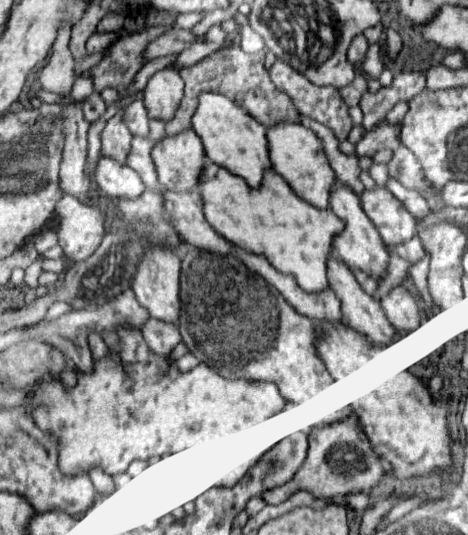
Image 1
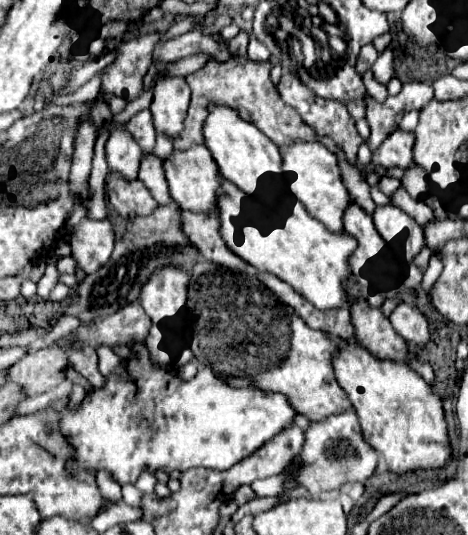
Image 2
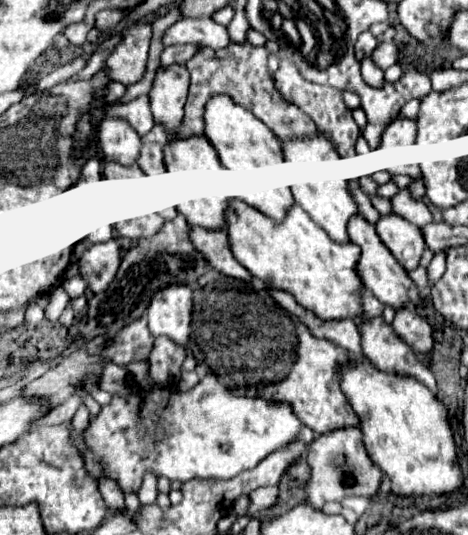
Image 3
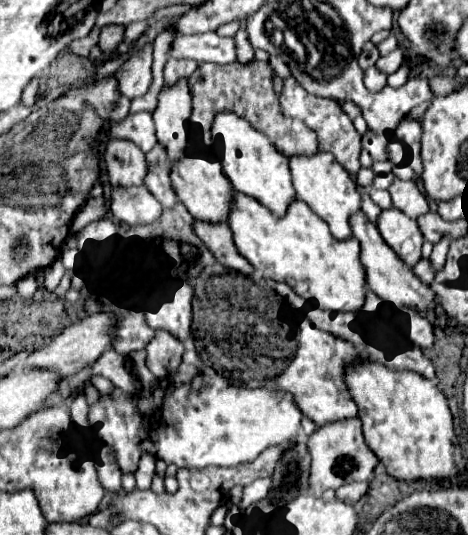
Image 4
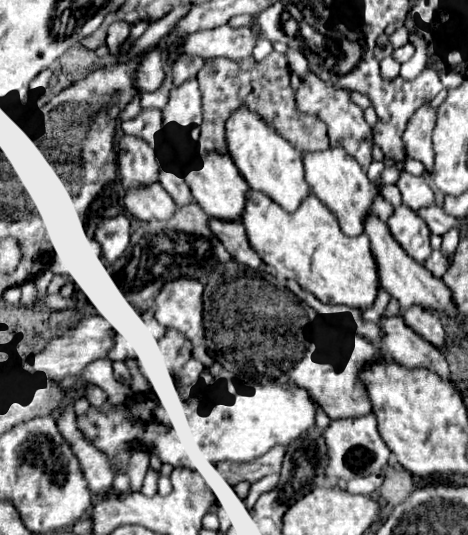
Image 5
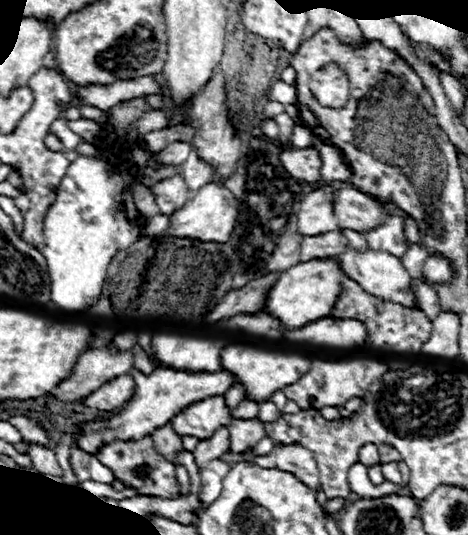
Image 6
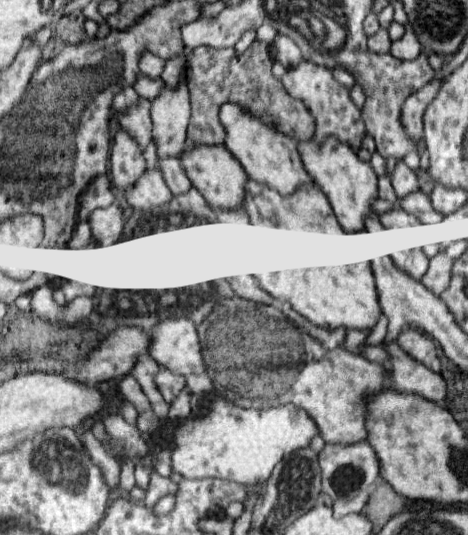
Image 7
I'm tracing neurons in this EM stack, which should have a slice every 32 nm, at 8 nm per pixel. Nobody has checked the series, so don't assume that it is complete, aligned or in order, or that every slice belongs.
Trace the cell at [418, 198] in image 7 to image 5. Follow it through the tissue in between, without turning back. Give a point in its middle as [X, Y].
[437, 220]

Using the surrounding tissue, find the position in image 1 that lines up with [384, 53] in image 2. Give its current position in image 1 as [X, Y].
[376, 41]

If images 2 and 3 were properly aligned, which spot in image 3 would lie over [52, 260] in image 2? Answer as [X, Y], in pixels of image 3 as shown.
[58, 286]

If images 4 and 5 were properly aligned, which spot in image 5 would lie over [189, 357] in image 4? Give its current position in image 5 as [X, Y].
[196, 353]

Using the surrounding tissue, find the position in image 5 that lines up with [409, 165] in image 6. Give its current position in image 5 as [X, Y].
[76, 138]

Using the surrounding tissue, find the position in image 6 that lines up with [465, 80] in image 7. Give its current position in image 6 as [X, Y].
[309, 528]

